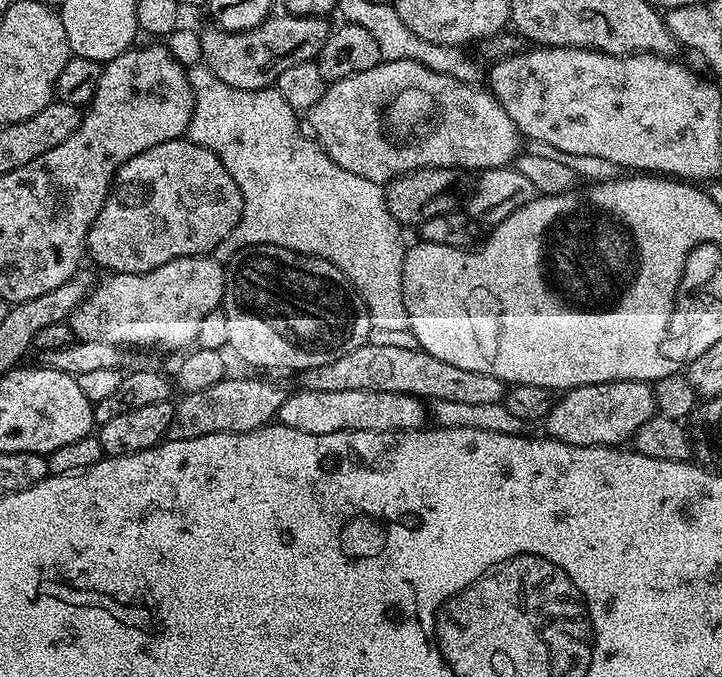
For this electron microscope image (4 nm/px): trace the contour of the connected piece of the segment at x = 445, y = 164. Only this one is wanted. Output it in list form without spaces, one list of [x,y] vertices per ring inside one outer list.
[[[383,61],[370,70],[362,70],[362,74],[331,81],[322,98],[308,109],[306,119],[316,143],[331,160],[342,166],[342,170],[362,174],[362,178],[370,178],[370,182],[381,186],[419,168],[509,167],[522,148],[520,131],[491,91],[478,87],[475,83],[436,73],[418,61]]]

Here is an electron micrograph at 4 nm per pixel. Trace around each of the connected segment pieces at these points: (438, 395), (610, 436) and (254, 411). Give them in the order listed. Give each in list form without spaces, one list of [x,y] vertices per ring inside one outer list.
[[[371,342],[326,362],[326,366],[306,368],[299,373],[300,388],[306,390],[370,390],[371,392],[389,392],[406,394],[425,402],[445,400],[463,402],[473,406],[490,406],[503,401],[506,385],[503,380],[494,378],[494,374],[478,374],[478,370],[462,370],[462,366],[450,366],[442,358],[425,352],[423,348],[405,348],[401,346],[374,346]]]
[[[615,380],[609,384],[583,384],[567,389],[542,421],[547,435],[574,446],[624,446],[635,437],[642,422],[657,415],[652,384],[643,380]]]
[[[248,374],[252,376],[229,375],[222,382],[214,382],[207,390],[198,390],[189,396],[181,395],[175,401],[176,413],[170,422],[167,439],[189,440],[202,438],[206,434],[222,434],[223,432],[249,432],[258,430],[265,424],[276,420],[282,402],[286,402],[289,394],[276,380],[267,380],[264,374]]]

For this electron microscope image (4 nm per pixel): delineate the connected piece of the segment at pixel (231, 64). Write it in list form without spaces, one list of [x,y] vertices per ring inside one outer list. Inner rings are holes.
[[[276,2],[263,22],[245,32],[227,32],[208,26],[208,29],[200,32],[200,59],[203,67],[210,69],[231,88],[262,90],[273,87],[282,70],[298,66],[298,62],[315,61],[322,46],[326,46],[329,21],[311,14],[299,15],[295,16],[288,12],[286,5]]]

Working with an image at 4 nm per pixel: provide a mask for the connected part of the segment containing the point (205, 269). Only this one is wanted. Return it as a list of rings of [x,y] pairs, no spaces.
[[[209,254],[206,256],[187,256],[186,258],[171,260],[170,262],[166,262],[166,266],[158,266],[149,272],[139,272],[138,274],[118,272],[105,275],[105,280],[102,281],[101,284],[99,281],[99,283],[89,291],[88,297],[72,311],[66,323],[72,328],[72,334],[76,340],[85,340],[86,342],[110,342],[111,344],[119,344],[121,346],[136,346],[132,344],[152,346],[148,344],[157,344],[160,348],[180,348],[179,350],[191,349],[198,338],[198,329],[202,327],[202,318],[206,318],[206,314],[210,314],[210,310],[221,307],[224,298],[224,270],[225,265],[217,260],[215,255]]]

